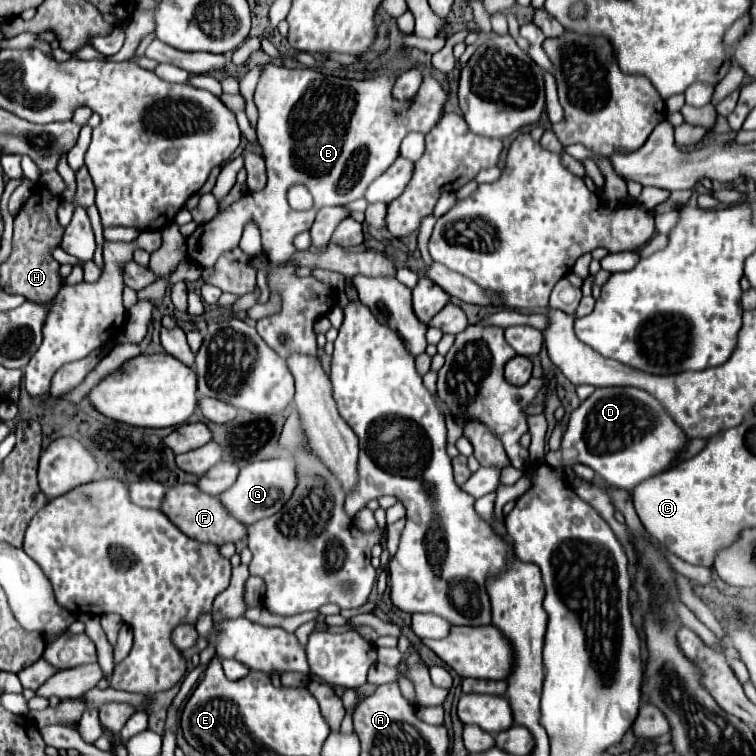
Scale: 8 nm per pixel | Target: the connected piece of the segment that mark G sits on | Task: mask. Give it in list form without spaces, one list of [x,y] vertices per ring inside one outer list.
[[[276,458],[276,460],[262,460],[262,462],[252,462],[244,466],[236,478],[236,482],[220,494],[222,506],[244,526],[250,526],[262,518],[268,518],[276,514],[284,502],[292,496],[296,488],[296,468],[294,460],[288,458]]]

